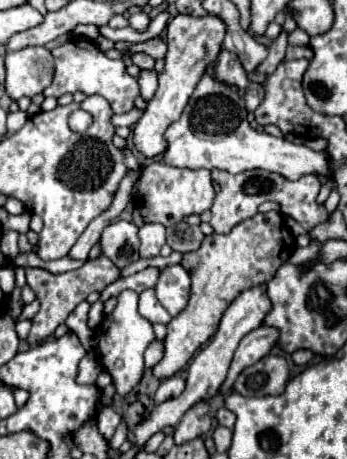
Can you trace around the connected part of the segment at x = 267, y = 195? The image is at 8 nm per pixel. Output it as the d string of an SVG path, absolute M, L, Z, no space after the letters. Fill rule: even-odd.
M212 170L212 180L216 180L222 186L222 190L214 198L212 220L209 222L210 226L216 230L216 234L228 234L236 224L252 218L258 212L258 206L262 202L280 204L280 214L298 220L306 230L312 230L314 226L326 222L330 216L324 204L316 202L316 194L320 190L320 180L316 176L302 176L300 180L290 182L282 178L280 174L266 172L266 170L250 170L250 172L240 172L236 176L228 172Z

